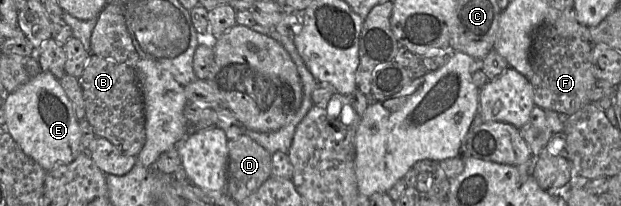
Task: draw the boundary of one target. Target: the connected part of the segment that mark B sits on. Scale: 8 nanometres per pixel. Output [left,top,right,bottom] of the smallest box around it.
[78,55,145,157]

